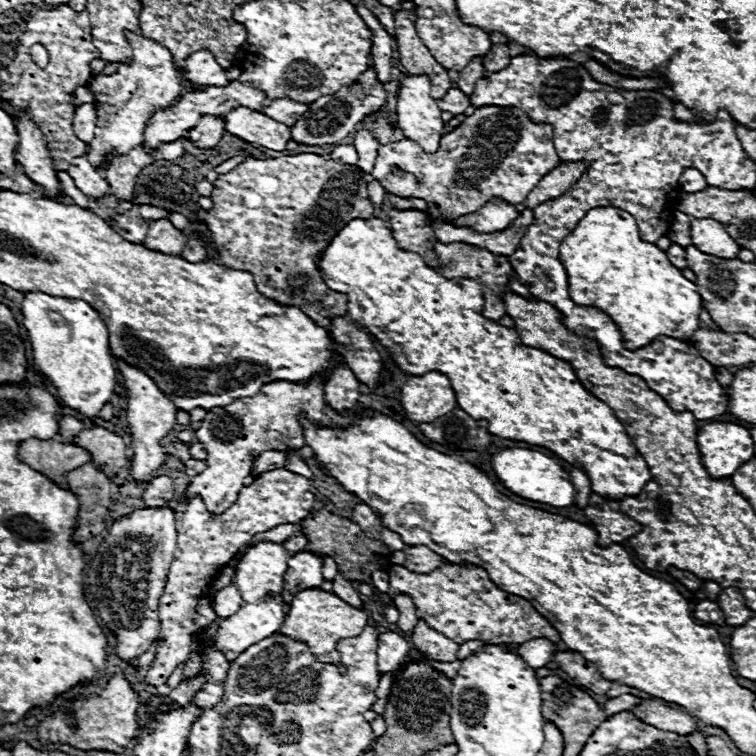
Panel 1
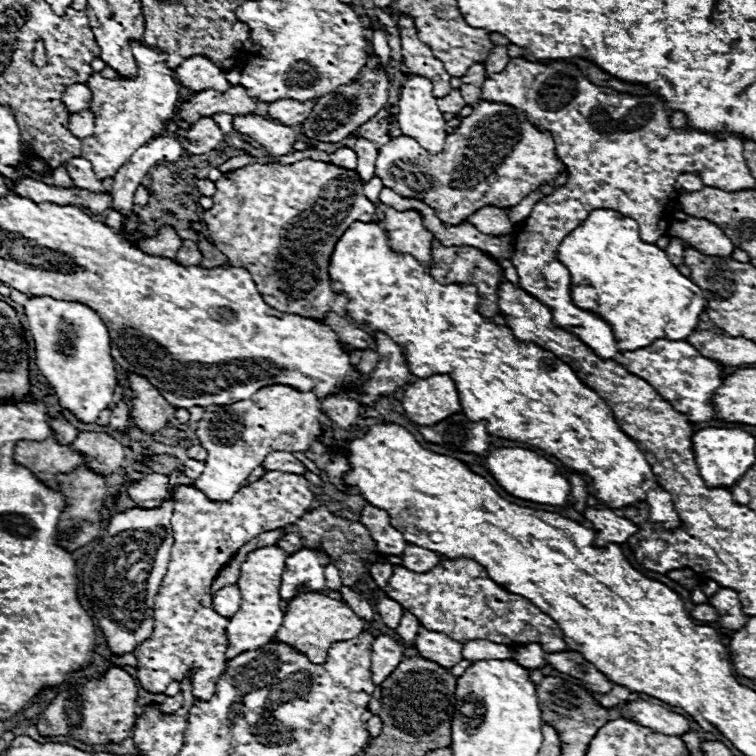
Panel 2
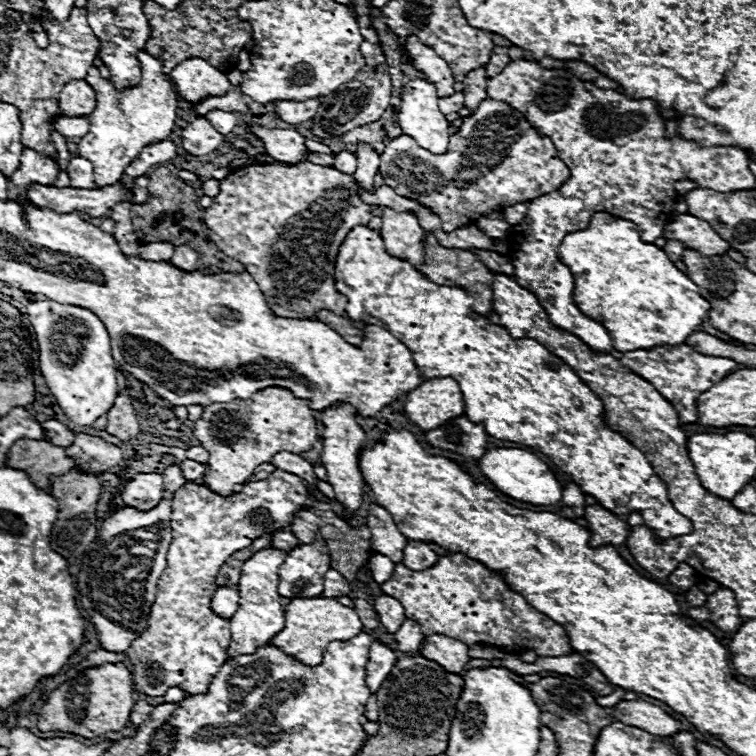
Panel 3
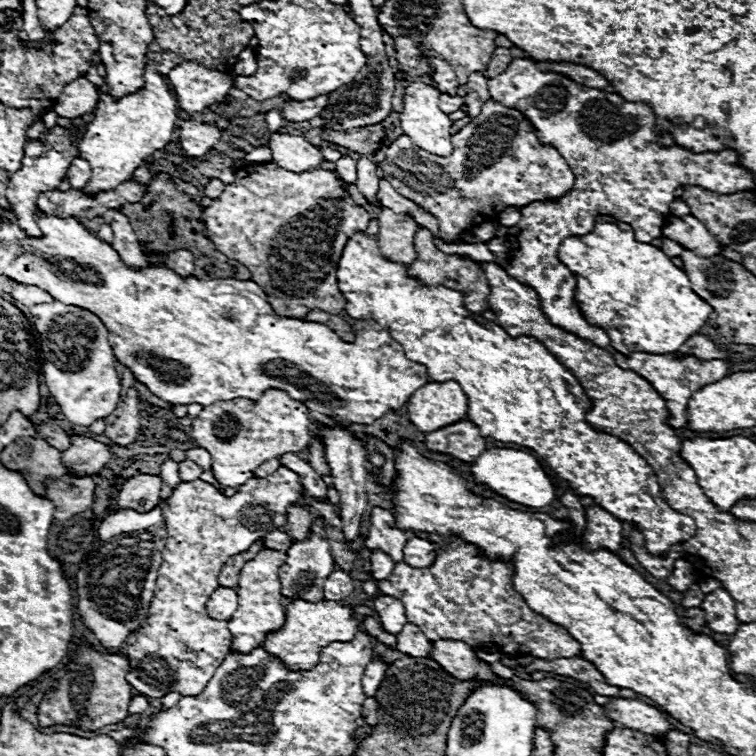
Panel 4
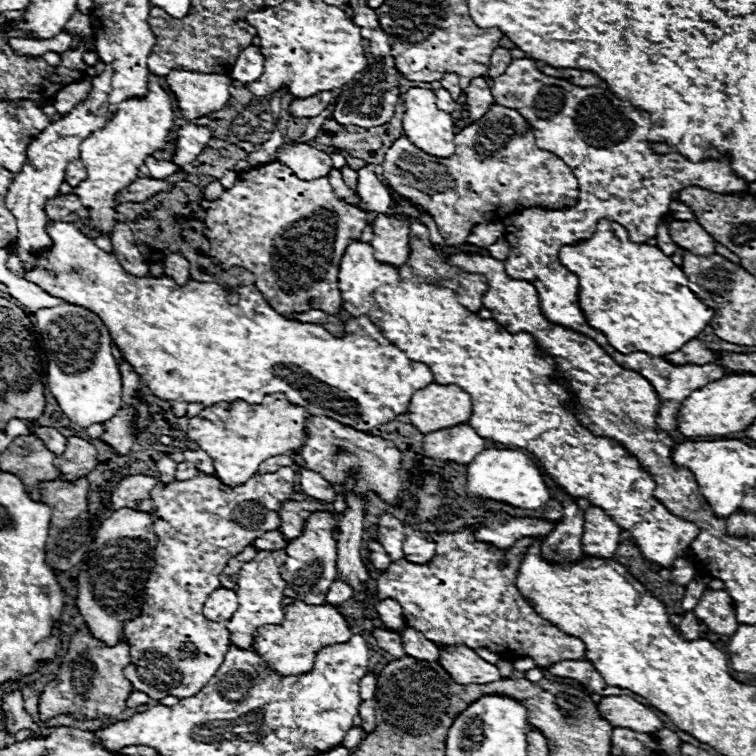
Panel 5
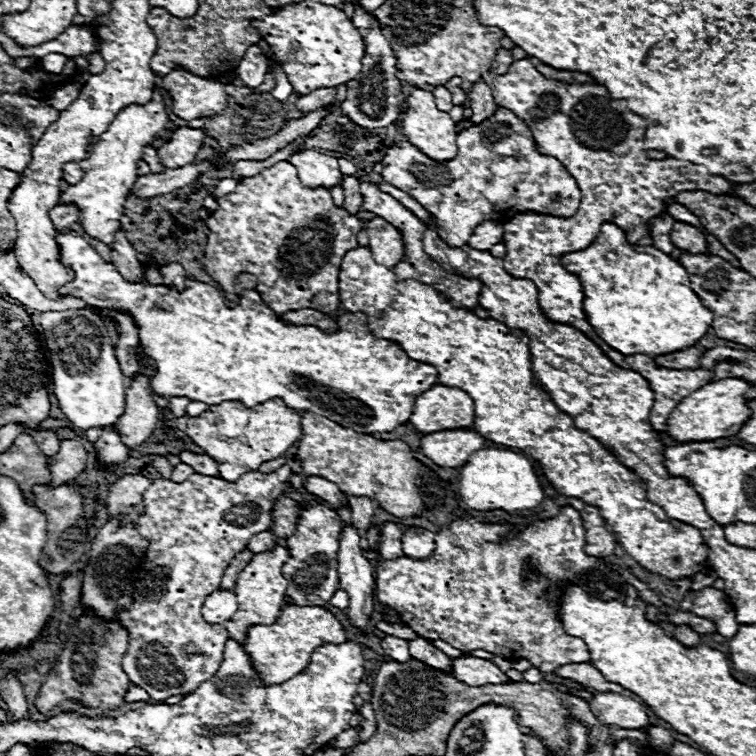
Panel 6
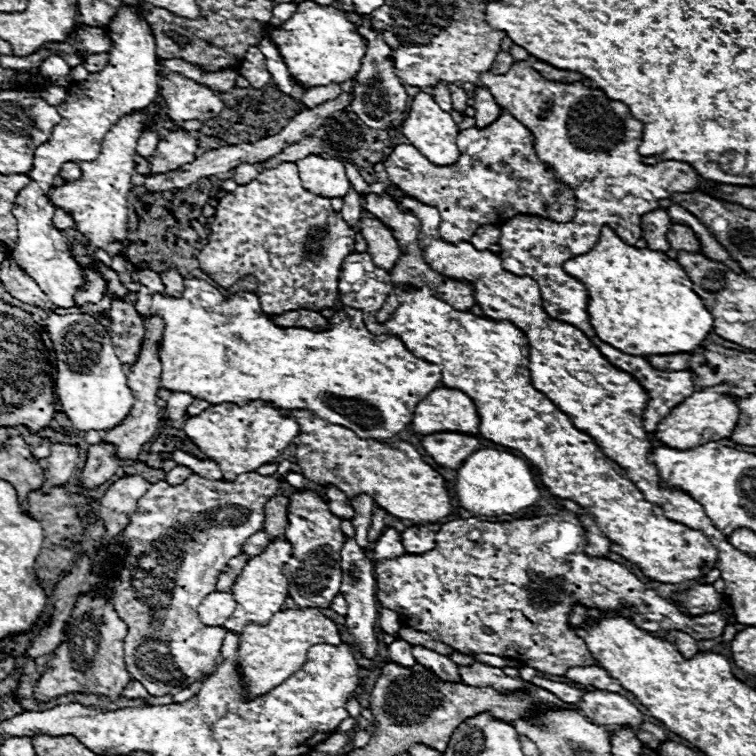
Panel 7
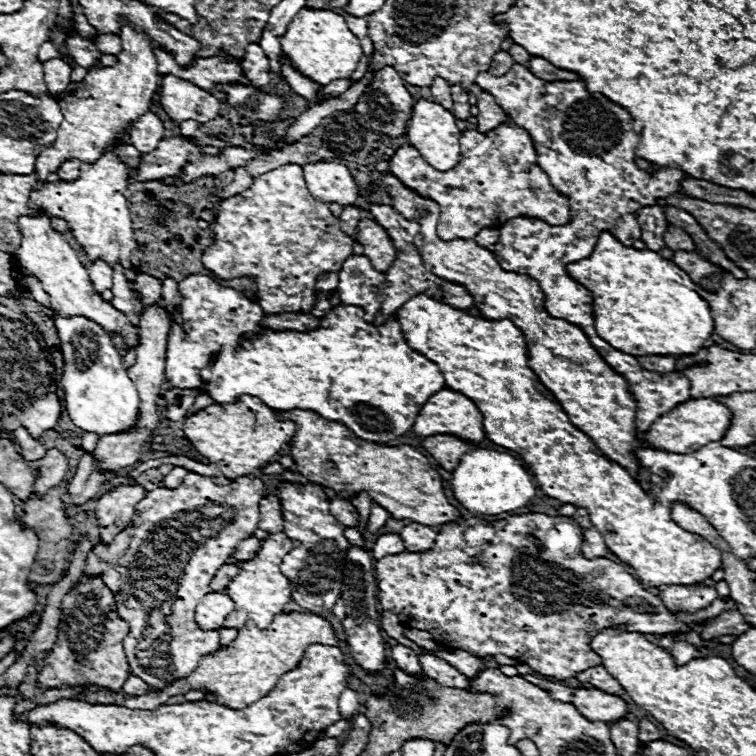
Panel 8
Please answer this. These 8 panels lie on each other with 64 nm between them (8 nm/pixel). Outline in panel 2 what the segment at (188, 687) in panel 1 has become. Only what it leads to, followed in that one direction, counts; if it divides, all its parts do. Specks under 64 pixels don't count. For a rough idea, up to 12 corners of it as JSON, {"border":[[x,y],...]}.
{"border":[[182,692],[168,696],[160,710],[172,714],[182,708],[184,702]]}

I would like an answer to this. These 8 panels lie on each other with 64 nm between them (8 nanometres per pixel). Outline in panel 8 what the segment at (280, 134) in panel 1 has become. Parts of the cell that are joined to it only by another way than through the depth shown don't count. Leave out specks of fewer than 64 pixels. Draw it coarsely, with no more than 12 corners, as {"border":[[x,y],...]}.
{"border":[[340,162],[302,166],[310,194],[354,204],[358,188]]}

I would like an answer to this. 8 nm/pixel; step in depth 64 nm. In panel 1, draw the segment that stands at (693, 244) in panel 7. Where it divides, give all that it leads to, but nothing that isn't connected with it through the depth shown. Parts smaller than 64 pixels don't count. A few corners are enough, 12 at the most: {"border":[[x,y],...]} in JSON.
{"border":[[692,220],[692,244],[718,258],[742,250],[714,220]]}

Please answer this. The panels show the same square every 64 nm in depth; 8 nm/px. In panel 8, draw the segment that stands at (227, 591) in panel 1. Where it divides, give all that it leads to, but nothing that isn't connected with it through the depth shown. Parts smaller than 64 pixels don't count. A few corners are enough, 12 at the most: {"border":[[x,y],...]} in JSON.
{"border":[[210,592],[196,606],[204,630],[222,628],[234,610],[228,594]]}

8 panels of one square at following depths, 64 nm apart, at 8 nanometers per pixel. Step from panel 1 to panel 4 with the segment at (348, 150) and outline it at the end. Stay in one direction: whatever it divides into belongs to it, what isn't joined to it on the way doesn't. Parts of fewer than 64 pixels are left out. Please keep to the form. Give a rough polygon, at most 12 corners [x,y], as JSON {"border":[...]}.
{"border":[[350,156],[336,162],[336,172],[350,184],[356,180],[356,162]]}

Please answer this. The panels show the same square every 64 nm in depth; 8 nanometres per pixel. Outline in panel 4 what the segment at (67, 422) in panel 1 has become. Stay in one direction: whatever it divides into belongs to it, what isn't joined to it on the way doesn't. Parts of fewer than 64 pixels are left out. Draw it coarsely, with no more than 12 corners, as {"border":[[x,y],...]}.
{"border":[[40,424],[38,434],[54,448],[70,448],[70,436],[56,424]]}

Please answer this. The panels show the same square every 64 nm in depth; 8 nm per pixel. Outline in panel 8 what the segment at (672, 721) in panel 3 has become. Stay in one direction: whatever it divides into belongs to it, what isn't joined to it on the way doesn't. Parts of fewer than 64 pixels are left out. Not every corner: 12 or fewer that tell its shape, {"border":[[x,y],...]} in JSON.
{"border":[[602,690],[574,692],[576,710],[592,722],[626,718],[628,704]]}

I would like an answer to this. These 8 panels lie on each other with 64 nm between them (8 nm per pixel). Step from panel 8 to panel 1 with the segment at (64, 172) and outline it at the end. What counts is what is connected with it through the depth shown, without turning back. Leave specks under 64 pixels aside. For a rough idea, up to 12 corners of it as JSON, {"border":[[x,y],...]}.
{"border":[[84,156],[66,172],[90,198],[110,192],[110,184]]}

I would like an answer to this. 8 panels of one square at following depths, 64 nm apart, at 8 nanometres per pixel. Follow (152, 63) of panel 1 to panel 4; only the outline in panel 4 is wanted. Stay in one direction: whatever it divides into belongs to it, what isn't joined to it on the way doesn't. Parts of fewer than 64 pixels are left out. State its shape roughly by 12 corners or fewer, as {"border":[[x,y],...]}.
{"border":[[150,60],[140,92],[100,90],[78,142],[90,194],[128,182],[176,128],[176,96]]}

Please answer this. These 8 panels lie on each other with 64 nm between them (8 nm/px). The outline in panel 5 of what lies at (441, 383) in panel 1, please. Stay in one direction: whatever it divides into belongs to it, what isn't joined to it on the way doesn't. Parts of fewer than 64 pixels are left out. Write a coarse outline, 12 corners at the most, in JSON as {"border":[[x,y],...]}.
{"border":[[428,384],[408,406],[410,422],[436,432],[468,422],[470,396],[456,384]]}

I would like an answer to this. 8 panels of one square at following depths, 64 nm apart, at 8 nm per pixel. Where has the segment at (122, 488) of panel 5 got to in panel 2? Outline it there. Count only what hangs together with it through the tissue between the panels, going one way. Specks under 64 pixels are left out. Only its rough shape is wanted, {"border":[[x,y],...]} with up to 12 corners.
{"border":[[148,474],[128,494],[140,508],[168,498],[168,476]]}

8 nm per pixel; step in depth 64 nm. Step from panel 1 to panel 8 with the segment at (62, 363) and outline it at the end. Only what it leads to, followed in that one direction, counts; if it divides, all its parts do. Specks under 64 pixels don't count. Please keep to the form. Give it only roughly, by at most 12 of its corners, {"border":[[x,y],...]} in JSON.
{"border":[[54,316],[74,426],[132,428],[140,404],[108,332]]}

